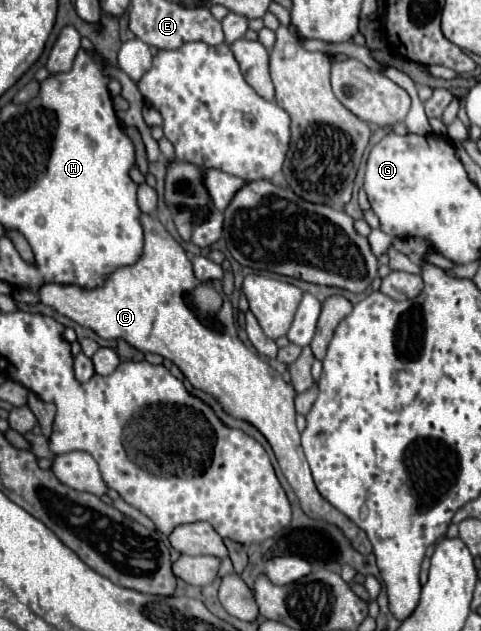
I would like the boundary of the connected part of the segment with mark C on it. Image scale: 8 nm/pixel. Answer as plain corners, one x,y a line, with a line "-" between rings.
141,216
143,224
143,252
139,260
131,266
121,266
107,276
103,286
97,288
81,288
73,284
55,284
45,282
39,286
39,300
59,314
71,318
73,322
95,330
105,340
123,338
131,346
141,352
161,354
173,360
187,380
203,390
213,394
225,412
235,418
243,418
251,422
271,444
277,462
295,490
301,508
311,518
323,518
335,526
339,526
347,538
351,538
353,546
361,554
371,552
371,542
367,534
355,526
345,514
335,510
315,488
311,478
309,464
305,460
299,430
295,426
295,406
293,398
297,392
305,392
313,386
311,378
311,364
315,360
309,346
301,350
301,356
291,364
291,384
287,384
281,374
271,368
267,362
257,358
237,336
233,328
231,308
223,306
223,324
215,320
215,326
205,326
187,306
185,294
193,292
199,286
199,280
193,274
191,260
187,258
181,244
163,228
163,224
149,216

